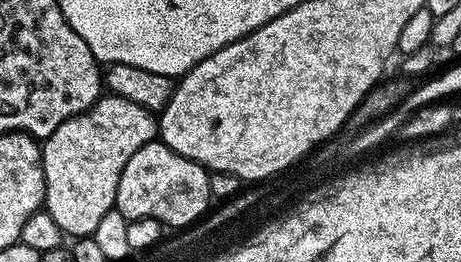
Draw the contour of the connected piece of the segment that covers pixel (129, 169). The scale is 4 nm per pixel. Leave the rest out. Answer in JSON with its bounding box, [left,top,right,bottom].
[114,139,213,227]

